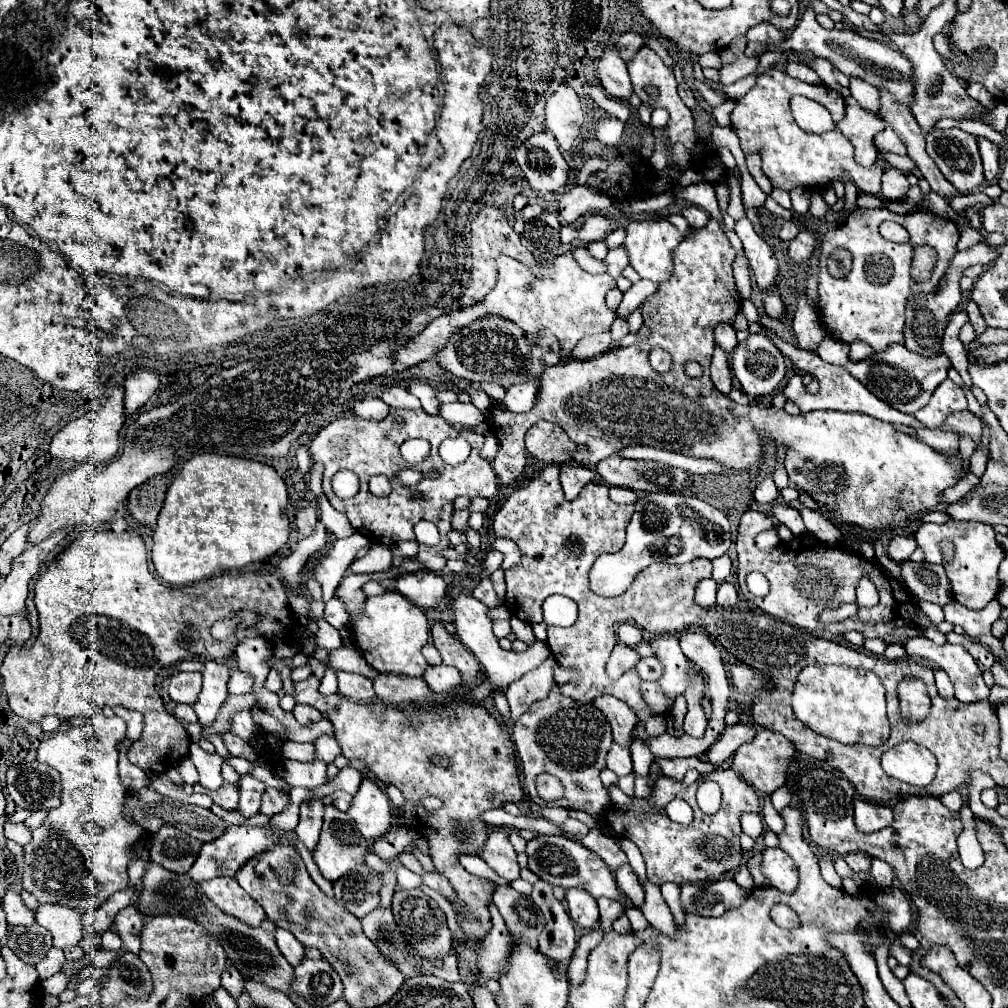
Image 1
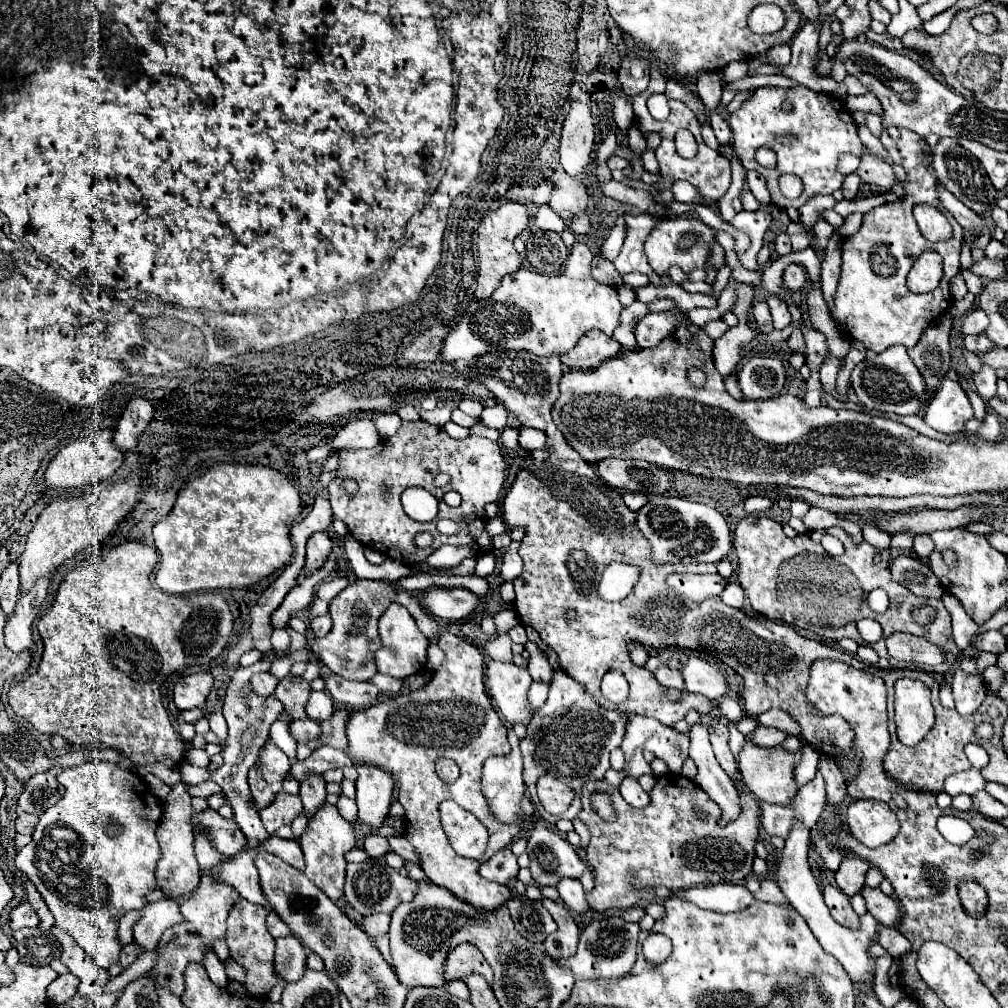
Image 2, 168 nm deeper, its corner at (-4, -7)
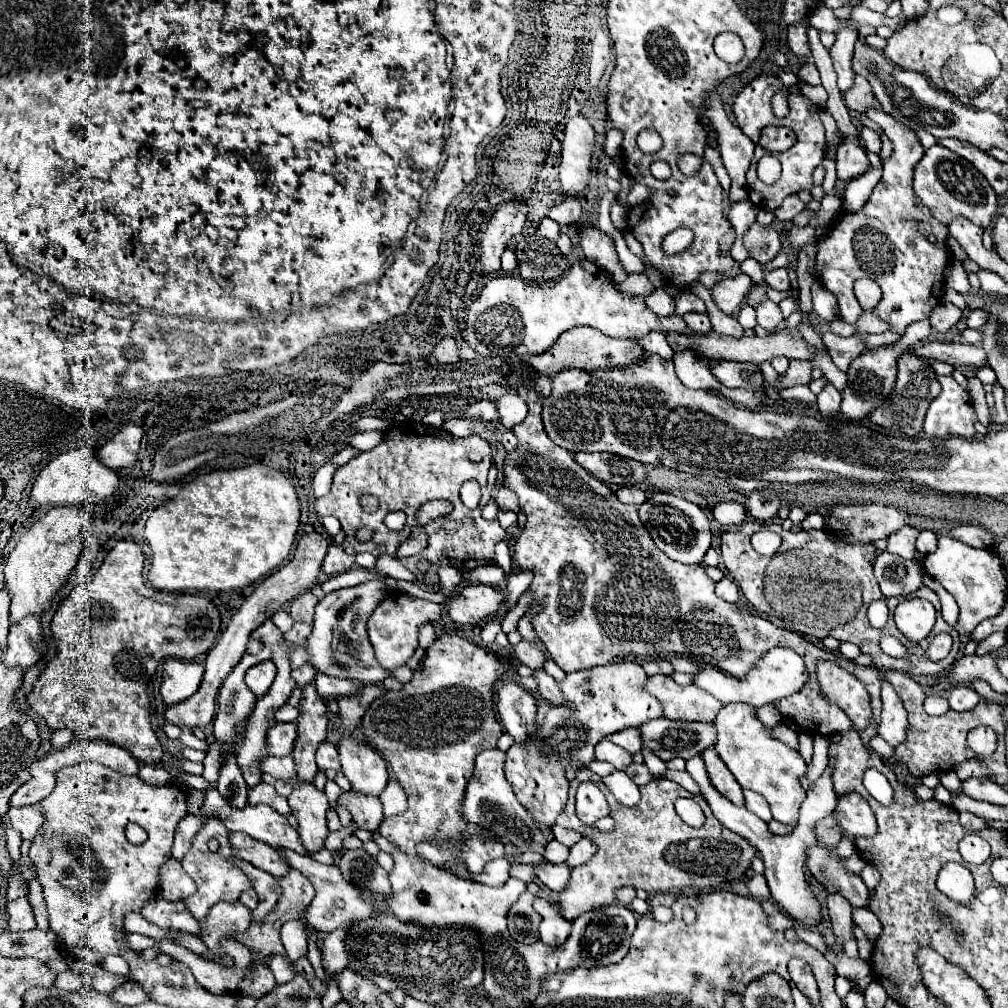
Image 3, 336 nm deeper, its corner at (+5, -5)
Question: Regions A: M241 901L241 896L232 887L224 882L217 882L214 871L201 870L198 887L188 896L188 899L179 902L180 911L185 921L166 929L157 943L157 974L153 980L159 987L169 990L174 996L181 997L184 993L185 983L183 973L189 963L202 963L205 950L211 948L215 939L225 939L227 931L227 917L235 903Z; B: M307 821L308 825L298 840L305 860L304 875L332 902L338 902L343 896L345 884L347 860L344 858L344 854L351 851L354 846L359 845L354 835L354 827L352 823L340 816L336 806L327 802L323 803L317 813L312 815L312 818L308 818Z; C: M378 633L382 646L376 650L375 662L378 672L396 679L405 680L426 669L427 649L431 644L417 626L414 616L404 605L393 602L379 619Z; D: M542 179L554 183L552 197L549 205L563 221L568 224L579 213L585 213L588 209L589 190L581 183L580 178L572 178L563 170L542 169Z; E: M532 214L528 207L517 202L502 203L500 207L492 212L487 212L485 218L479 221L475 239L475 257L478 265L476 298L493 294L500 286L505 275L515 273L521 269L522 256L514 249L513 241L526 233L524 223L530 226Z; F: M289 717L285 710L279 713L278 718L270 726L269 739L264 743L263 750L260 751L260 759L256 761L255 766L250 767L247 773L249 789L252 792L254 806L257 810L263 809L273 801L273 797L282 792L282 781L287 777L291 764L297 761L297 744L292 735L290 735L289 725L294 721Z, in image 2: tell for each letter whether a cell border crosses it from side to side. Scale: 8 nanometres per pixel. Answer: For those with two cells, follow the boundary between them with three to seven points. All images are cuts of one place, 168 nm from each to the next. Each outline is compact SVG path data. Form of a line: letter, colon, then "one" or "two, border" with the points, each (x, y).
A: one
B: one
C: one
D: one
E: one
F: two, border (269, 737), (289, 758), (291, 763)

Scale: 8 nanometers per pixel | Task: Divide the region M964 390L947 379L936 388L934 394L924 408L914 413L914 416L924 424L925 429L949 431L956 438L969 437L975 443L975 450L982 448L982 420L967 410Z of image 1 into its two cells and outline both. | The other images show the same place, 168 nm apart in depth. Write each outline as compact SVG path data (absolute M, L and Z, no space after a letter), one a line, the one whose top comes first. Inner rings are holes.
M947 379L936 388L929 404L915 412L914 416L924 424L925 429L937 429L952 413L967 409L966 401L964 390L959 384Z
M965 409L952 413L938 428L953 433L956 438L969 437L975 443L977 451L982 448L982 426L982 420L970 410Z

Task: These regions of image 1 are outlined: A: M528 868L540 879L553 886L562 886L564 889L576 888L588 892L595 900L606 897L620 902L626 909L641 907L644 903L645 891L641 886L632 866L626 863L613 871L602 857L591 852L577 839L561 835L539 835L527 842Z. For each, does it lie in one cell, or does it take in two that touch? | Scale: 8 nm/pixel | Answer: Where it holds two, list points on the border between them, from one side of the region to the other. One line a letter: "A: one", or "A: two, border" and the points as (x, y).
A: two, border (613, 871), (615, 882), (619, 888), (636, 905)

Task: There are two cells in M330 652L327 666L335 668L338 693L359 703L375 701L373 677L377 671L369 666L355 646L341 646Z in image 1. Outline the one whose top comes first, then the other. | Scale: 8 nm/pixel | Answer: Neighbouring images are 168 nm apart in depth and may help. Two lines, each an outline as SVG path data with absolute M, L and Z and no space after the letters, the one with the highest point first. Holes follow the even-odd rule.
M341 646L329 652L327 666L335 668L336 671L362 673L371 679L377 675L377 671L367 664L355 646Z
M337 671L337 678L338 693L341 696L359 703L369 703L377 699L373 679L362 673Z

